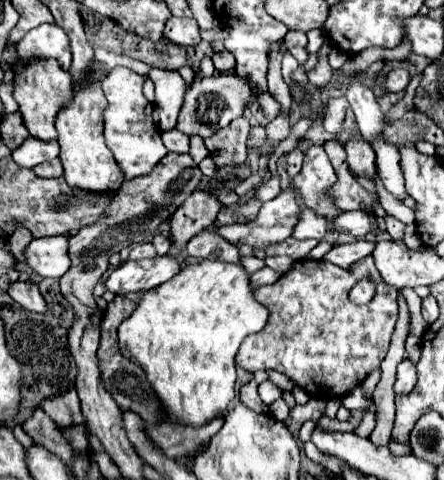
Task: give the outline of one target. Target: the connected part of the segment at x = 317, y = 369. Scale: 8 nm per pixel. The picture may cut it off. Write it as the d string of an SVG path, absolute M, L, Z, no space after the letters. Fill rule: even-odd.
M370 255L348 269L314 259L296 261L274 285L254 291L256 301L270 311L270 317L262 331L244 339L236 363L246 371L280 371L316 399L342 397L386 357L398 317L396 295L398 289L382 283ZM362 279L372 279L378 289L370 303L354 305L348 301L348 291Z

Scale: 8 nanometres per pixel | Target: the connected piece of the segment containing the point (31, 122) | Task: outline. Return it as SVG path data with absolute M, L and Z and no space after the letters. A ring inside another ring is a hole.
M30 59L30 61L14 61L14 99L20 105L20 113L32 137L50 141L56 139L54 119L62 105L72 97L74 81L68 71L64 71L56 59Z

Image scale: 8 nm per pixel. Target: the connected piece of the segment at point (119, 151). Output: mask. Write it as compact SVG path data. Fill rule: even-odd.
M124 67L111 69L102 83L102 89L106 91L106 99L108 99L108 109L104 117L104 137L126 181L148 175L168 153L160 139L160 129L152 119L154 105L144 97L142 87L144 87L144 79L138 73Z

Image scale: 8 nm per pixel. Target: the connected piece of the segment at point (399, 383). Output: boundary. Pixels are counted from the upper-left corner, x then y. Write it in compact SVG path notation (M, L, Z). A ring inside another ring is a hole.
M404 359L400 365L398 365L398 375L396 375L396 385L394 385L394 393L396 395L406 395L414 389L414 383L416 383L416 369L414 365Z

